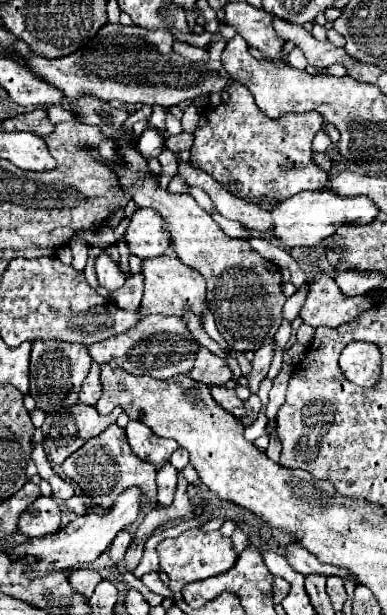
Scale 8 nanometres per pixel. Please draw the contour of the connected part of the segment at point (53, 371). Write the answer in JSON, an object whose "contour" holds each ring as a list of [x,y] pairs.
{"contour":[[[37,340],[33,342],[31,352],[31,390],[29,394],[35,398],[37,408],[45,412],[55,412],[57,408],[67,408],[79,402],[79,390],[89,374],[91,360],[89,352],[81,344],[61,344],[59,340]]]}

